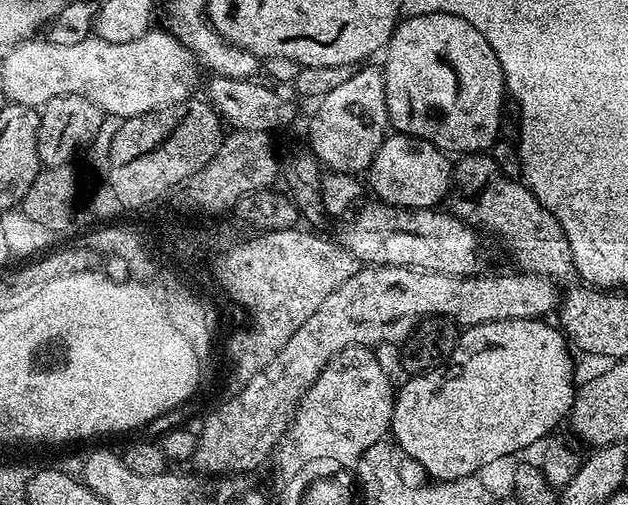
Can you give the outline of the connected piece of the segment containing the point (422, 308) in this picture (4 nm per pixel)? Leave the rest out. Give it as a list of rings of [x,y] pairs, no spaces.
[[[363,265],[350,280],[341,284],[336,292],[325,297],[320,308],[297,328],[284,348],[273,357],[263,371],[252,376],[252,380],[234,394],[235,398],[218,406],[206,418],[202,434],[197,435],[193,465],[198,465],[206,476],[238,476],[241,470],[254,470],[262,461],[269,459],[279,439],[286,432],[298,401],[304,392],[318,379],[326,363],[349,346],[381,346],[402,344],[417,327],[435,316],[441,316],[459,327],[488,324],[496,320],[545,319],[559,309],[560,290],[551,279],[539,274],[513,272],[514,274],[486,274],[453,278],[451,274],[433,274],[427,270],[414,270],[410,266]]]

